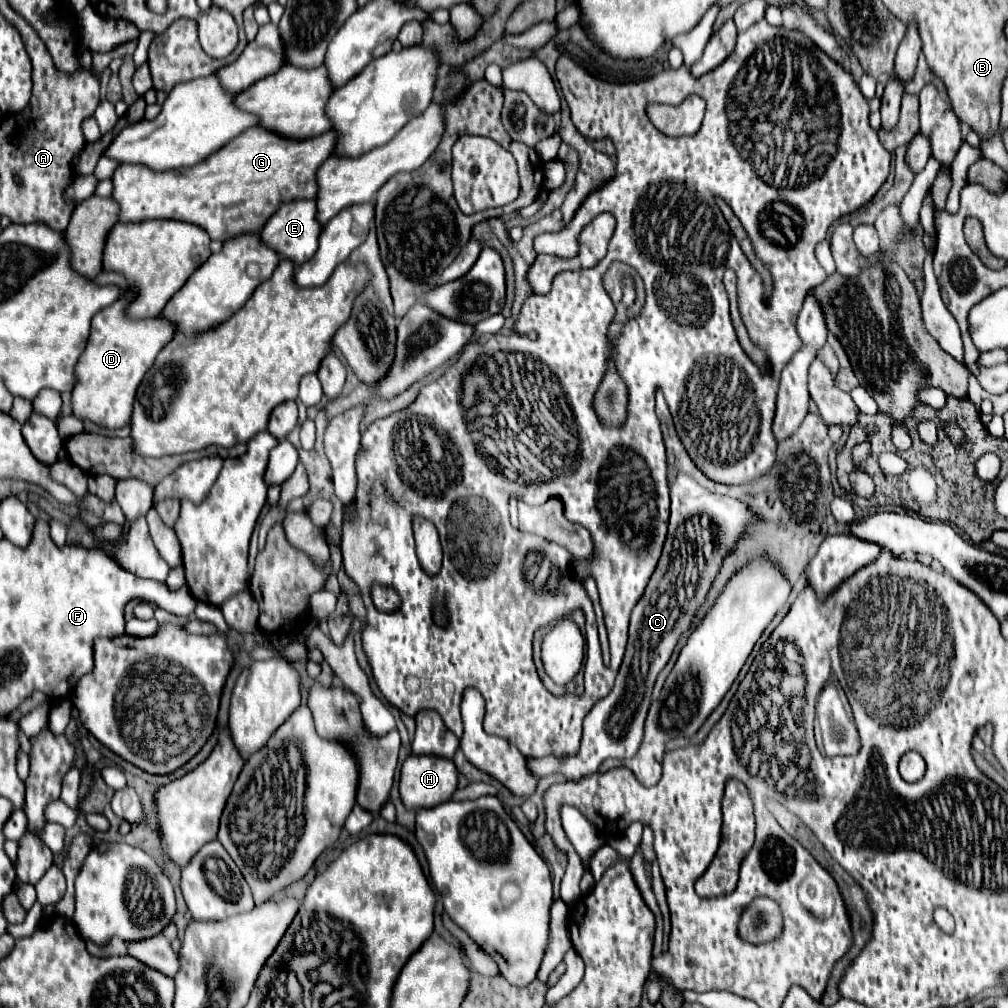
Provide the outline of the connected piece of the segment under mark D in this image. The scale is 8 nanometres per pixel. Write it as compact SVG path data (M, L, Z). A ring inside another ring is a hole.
M130 292L104 308L92 320L90 342L76 364L76 384L72 388L72 414L82 422L92 422L96 426L118 430L130 424L132 404L136 388L144 374L154 364L158 352L172 340L174 326L162 318L148 320L128 320L124 310L130 300Z

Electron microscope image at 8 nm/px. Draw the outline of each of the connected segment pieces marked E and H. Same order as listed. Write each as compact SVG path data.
M294 200L292 204L282 204L282 208L266 222L266 228L260 232L260 240L276 250L276 254L284 260L294 262L296 266L304 264L310 260L310 256L318 248L318 234L320 234L320 224L316 222L316 202L314 200Z
M408 756L400 774L400 798L408 810L432 808L456 790L456 766L438 756Z

